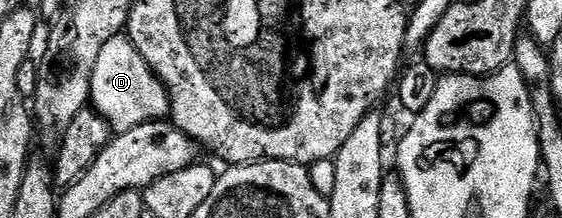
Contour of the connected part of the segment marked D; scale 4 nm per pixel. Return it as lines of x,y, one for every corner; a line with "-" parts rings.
121,34
106,43
97,57
97,65
93,65
90,106
99,112
112,132
118,133
142,123
166,120
171,109
171,96
162,81
151,72
141,53
137,53
131,40

